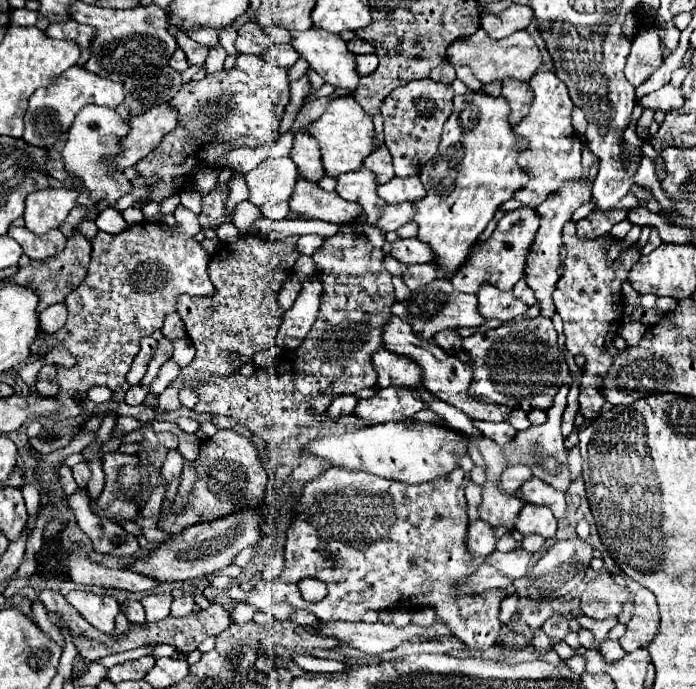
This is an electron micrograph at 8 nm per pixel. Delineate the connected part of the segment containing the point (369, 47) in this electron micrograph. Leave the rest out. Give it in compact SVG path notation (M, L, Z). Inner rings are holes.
M354 37L352 41L348 41L348 49L352 53L356 53L356 55L360 55L360 53L374 53L374 45L368 43L368 41L364 41L364 39L358 39L358 37Z

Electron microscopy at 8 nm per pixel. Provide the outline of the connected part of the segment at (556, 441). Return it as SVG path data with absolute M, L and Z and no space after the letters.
M554 403L548 409L548 419L540 427L530 427L524 431L518 431L516 439L512 439L512 447L504 447L504 457L508 459L508 465L528 465L532 467L534 477L550 483L558 491L568 491L570 477L568 477L568 451L564 449L564 439L560 433L560 421L562 413L566 409L566 403Z

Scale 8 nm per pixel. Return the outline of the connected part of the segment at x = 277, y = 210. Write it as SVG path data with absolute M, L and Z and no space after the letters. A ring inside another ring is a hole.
M268 203L268 205L264 205L262 209L262 215L264 217L268 217L270 221L280 221L280 219L284 219L286 215L288 215L288 203Z

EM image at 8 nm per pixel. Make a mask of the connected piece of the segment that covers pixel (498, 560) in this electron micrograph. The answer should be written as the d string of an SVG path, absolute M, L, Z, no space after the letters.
M514 549L510 553L492 551L484 563L496 567L502 575L508 575L510 579L518 579L528 573L530 559L532 559L532 553L526 553L524 549Z

